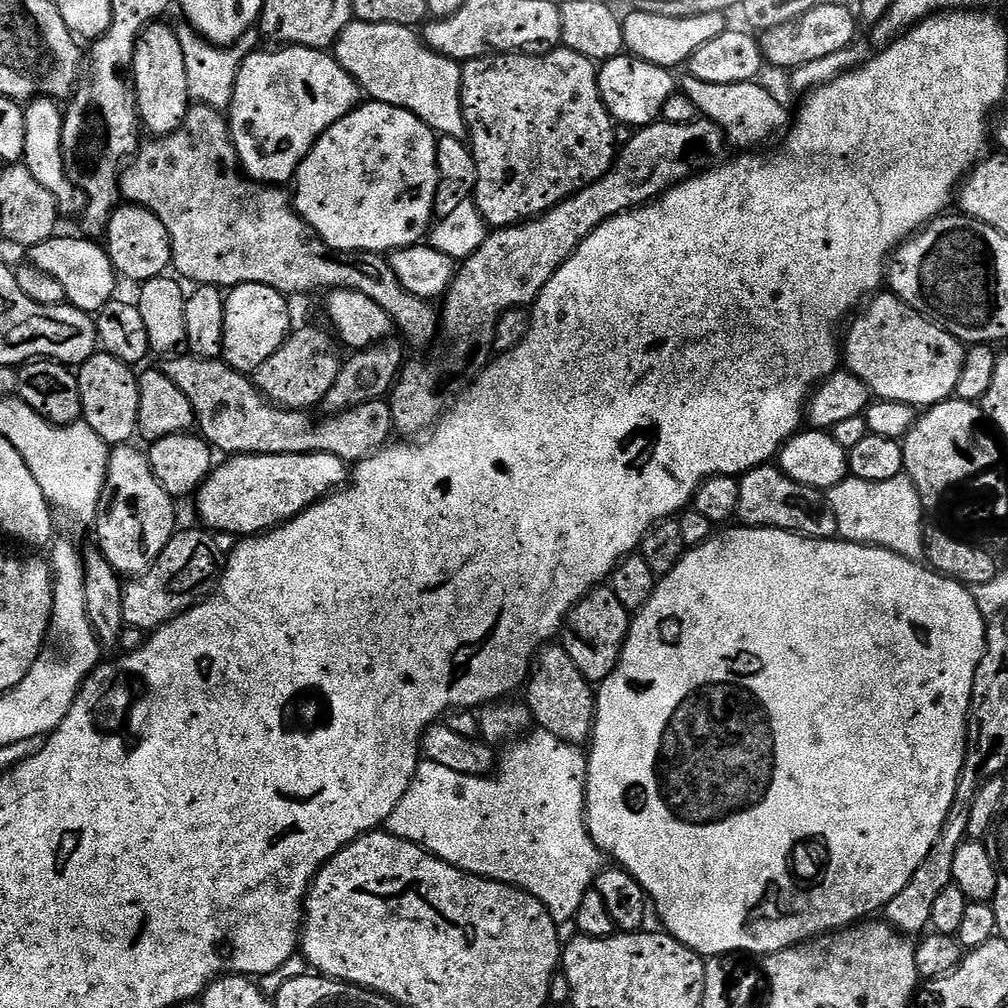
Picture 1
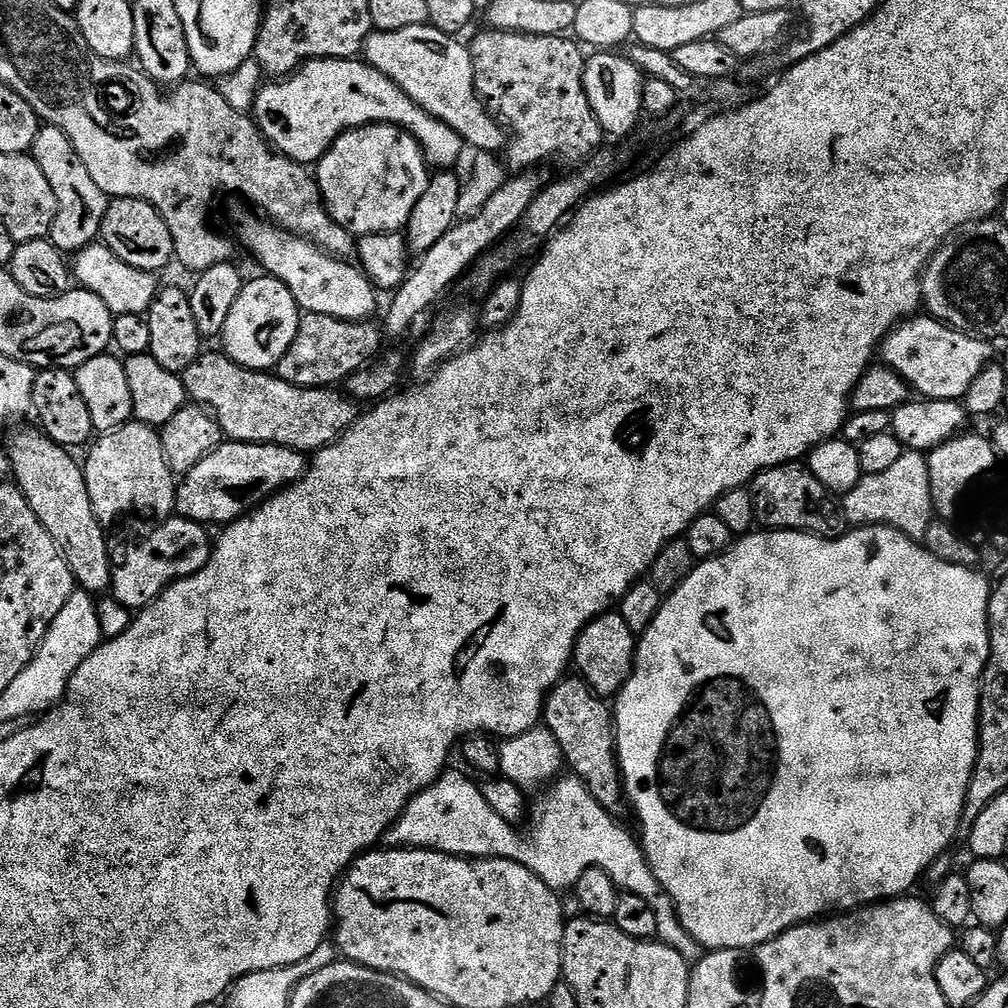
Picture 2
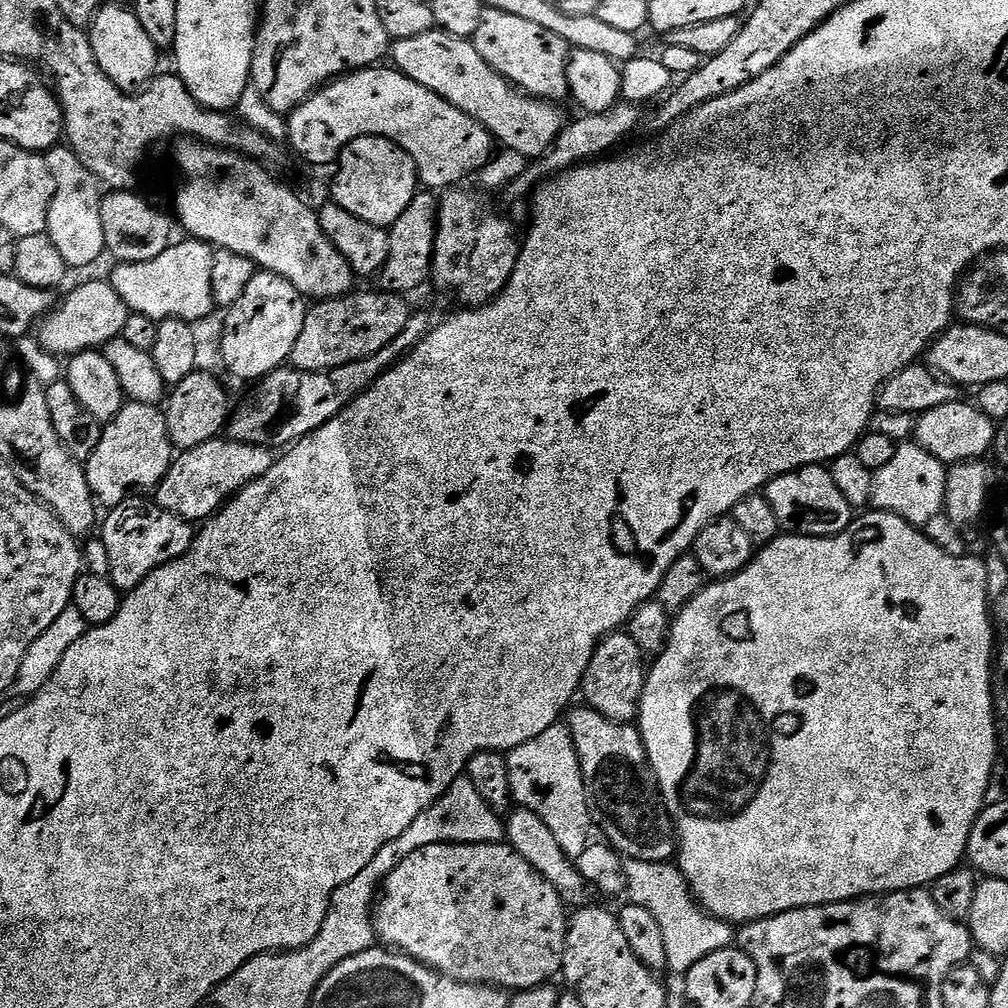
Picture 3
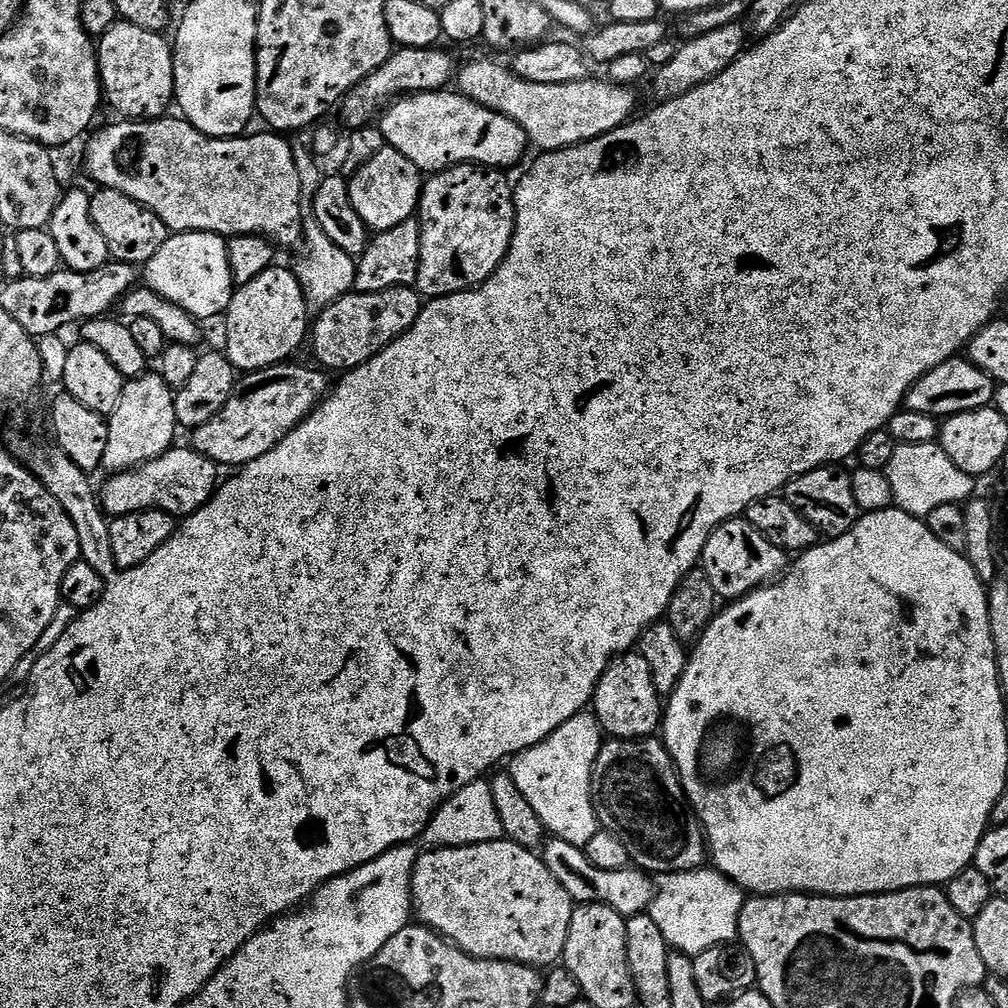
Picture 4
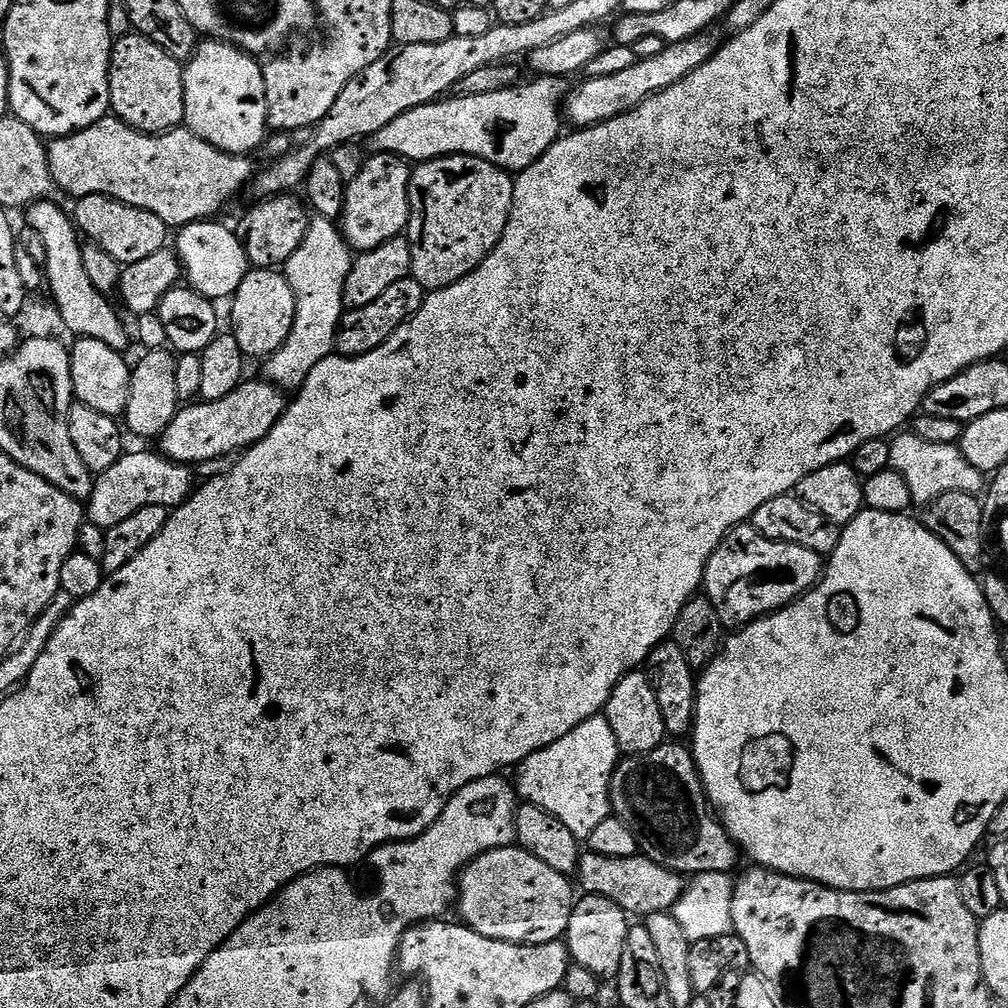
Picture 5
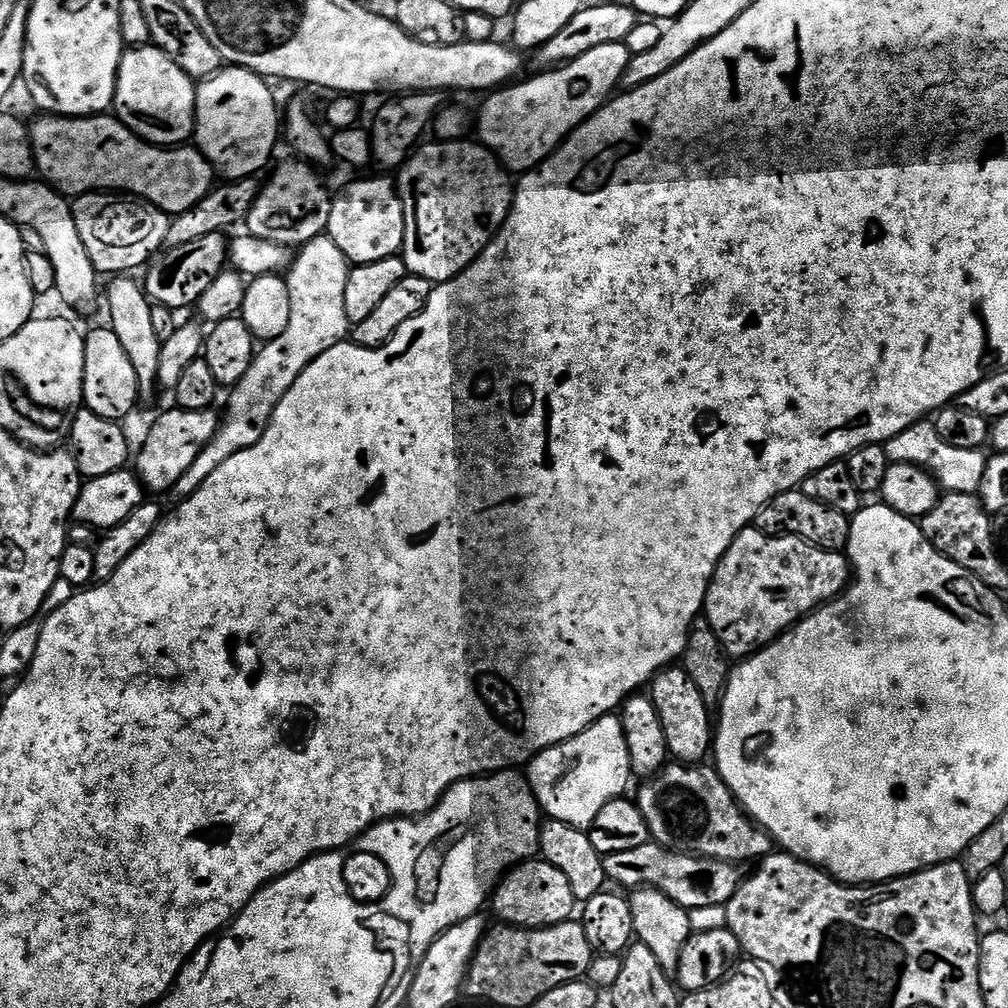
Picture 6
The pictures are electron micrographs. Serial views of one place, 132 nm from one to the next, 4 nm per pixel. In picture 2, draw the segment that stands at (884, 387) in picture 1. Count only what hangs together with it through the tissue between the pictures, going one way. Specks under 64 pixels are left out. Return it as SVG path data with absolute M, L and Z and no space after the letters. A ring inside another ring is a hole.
M927 314L917 315L896 325L884 339L882 345L882 360L887 367L892 368L908 383L909 389L917 397L926 400L959 400L963 401L966 390L970 390L970 382L982 374L988 364L993 363L993 345L979 336L968 336L957 328L950 328L941 320L934 320Z

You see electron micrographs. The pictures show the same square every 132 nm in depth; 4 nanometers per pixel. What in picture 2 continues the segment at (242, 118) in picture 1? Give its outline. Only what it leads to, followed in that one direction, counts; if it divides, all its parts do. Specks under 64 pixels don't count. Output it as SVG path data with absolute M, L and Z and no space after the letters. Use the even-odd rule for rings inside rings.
M360 58L307 60L291 76L285 76L279 82L265 83L256 95L256 105L250 112L261 134L277 152L305 166L315 165L344 132L352 128L364 128L367 124L393 124L406 130L418 141L425 160L436 170L455 169L455 164L460 160L460 151L465 151L466 148L464 139L454 130L450 130L450 126L426 114L426 110L419 108L397 84L390 82L386 74L374 70Z

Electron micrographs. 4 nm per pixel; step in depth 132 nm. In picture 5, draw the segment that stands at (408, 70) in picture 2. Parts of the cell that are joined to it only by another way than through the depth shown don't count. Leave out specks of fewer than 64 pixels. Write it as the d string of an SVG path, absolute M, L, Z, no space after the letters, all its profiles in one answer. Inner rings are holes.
M701 34L686 42L665 44L662 54L645 60L637 59L634 66L626 66L626 70L618 70L618 74L593 76L584 78L580 85L571 89L566 100L566 120L577 129L591 128L610 118L618 118L630 110L634 110L646 98L674 86L674 82L682 82L686 74L694 74L715 54L718 40L712 34Z

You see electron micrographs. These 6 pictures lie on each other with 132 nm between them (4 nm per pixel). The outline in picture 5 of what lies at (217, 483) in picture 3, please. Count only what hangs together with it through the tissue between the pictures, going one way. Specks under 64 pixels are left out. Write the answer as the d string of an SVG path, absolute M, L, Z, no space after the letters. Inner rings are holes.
M156 450L131 452L121 456L110 470L95 477L92 493L86 501L86 520L99 530L118 526L118 522L130 518L130 514L143 510L145 506L162 506L169 510L178 508L194 491L194 472L189 465L176 464Z

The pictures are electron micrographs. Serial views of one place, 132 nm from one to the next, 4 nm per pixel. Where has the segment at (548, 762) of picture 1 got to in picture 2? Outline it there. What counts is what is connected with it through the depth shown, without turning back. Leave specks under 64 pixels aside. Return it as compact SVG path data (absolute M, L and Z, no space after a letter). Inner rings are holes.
M445 771L439 780L416 793L415 798L405 806L404 813L401 814L399 820L385 832L383 839L385 845L393 848L426 848L429 850L441 848L451 850L456 854L463 854L468 858L482 860L513 860L529 868L534 875L542 878L542 882L546 882L546 886L550 886L554 890L575 889L578 878L582 878L582 874L586 874L586 870L601 868L612 876L612 881L615 882L617 889L638 894L638 898L646 898L646 902L658 918L656 936L660 943L678 950L678 954L682 954L682 958L686 958L690 962L700 959L702 955L700 944L682 926L682 922L676 914L676 908L672 905L672 899L660 887L660 882L654 870L648 865L648 859L645 858L644 849L640 847L637 837L633 833L631 836L622 825L616 824L617 817L613 813L607 812L599 804L594 798L594 794L590 794L588 787L575 774L561 775L555 781L556 812L552 808L546 809L545 812L540 808L534 809L533 812L531 809L532 825L529 826L528 832L519 832L521 829L517 825L506 822L506 818L502 818L502 814L495 812L490 806L490 802L486 802L479 783L471 784L462 773L452 771Z

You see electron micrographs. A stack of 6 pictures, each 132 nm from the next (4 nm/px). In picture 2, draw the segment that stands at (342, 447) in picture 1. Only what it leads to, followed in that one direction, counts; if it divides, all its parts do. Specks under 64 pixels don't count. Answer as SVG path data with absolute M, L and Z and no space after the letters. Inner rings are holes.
M220 350L201 354L182 379L187 399L211 412L221 433L237 444L277 444L315 454L339 440L358 415L357 401L335 387L299 388L275 374L244 368Z

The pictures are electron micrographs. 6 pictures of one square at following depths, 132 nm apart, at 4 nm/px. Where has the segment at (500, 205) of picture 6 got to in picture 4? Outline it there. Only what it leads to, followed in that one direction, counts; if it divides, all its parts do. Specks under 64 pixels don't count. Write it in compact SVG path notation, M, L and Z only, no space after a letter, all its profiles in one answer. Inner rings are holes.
M456 164L452 168L447 168L444 172L437 172L429 175L423 181L422 191L420 193L420 206L418 209L418 219L420 221L420 229L422 230L422 250L420 251L420 265L418 266L418 274L416 275L415 289L424 298L435 298L438 296L449 296L450 294L458 294L465 292L471 288L479 288L485 284L494 274L494 270L498 270L498 266L506 258L506 254L510 250L510 242L514 234L514 226L516 225L516 198L514 195L513 185L508 184L508 180L503 171L498 168L488 168L485 164Z

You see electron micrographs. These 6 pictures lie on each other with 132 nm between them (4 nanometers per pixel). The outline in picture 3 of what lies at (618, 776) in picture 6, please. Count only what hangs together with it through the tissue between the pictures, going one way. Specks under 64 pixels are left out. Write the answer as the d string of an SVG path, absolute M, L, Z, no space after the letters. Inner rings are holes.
M558 722L542 730L538 738L522 742L522 746L513 748L506 757L511 799L519 807L538 814L538 818L542 818L542 822L550 826L554 842L562 846L562 854L566 854L575 862L593 839L594 825L584 793L584 779L578 754L574 750L574 738L567 723Z

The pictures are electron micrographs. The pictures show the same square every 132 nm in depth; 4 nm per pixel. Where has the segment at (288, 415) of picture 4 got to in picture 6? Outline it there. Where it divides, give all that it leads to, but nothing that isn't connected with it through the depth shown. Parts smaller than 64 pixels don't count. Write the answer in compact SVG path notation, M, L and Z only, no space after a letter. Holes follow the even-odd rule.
M174 406L155 420L137 458L136 455L134 458L134 464L136 460L134 470L149 493L170 493L182 474L190 470L200 449L212 441L214 434L220 428L221 417L217 413L215 416L214 413L215 411L212 410L199 412Z

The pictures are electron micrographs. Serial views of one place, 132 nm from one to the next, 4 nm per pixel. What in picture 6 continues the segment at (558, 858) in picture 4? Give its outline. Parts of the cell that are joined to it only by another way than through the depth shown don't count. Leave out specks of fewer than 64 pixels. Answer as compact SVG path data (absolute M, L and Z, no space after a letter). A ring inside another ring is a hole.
M655 842L634 846L634 850L615 852L603 859L605 874L612 884L621 884L616 885L621 889L628 888L624 890L658 888L674 902L689 910L719 904L727 906L730 898L740 889L742 879L741 869L735 864L663 848Z

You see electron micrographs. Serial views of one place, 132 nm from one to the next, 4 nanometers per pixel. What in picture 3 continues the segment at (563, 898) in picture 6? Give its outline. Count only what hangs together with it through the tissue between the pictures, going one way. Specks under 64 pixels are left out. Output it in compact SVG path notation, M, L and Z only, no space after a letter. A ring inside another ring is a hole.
M507 842L499 844L431 844L414 850L388 876L384 877L384 883L378 892L378 899L374 905L374 923L379 943L384 946L391 946L395 951L404 953L405 956L413 956L417 962L424 964L427 968L433 968L435 972L441 972L464 984L491 984L501 990L519 990L521 988L533 988L539 984L549 983L552 975L559 973L564 966L564 943L568 933L568 916L566 905L560 896L526 862L526 858L519 856Z

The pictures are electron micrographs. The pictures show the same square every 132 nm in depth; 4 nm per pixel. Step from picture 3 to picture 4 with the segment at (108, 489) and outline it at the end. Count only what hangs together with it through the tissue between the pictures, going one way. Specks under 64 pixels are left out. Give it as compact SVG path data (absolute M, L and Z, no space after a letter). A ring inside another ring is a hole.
M155 371L131 377L118 398L118 406L107 417L110 439L106 446L103 471L108 474L125 472L158 458L177 443L176 392Z

